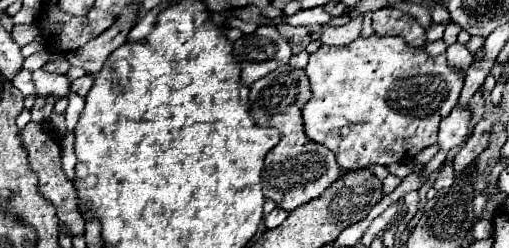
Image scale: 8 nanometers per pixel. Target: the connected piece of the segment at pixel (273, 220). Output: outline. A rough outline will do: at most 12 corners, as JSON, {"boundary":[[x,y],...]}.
{"boundary":[[275,207],[265,217],[269,229],[287,219],[287,211]]}

